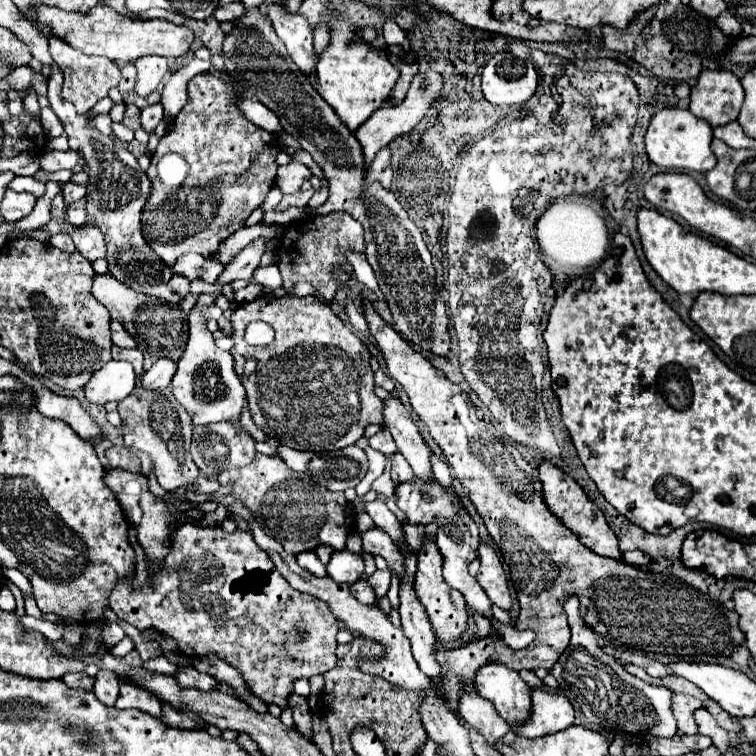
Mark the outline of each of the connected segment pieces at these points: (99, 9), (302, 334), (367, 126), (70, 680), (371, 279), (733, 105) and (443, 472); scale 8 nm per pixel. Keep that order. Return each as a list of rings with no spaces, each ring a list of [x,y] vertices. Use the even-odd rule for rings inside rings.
[[[34,4],[34,18],[52,28],[52,36],[64,40],[76,50],[82,50],[88,56],[106,56],[110,60],[136,60],[142,56],[166,56],[178,58],[184,56],[194,40],[194,34],[186,26],[176,26],[166,20],[136,20],[118,14],[114,8],[98,4],[92,12],[66,12],[54,6]]]
[[[262,294],[252,302],[240,304],[232,312],[230,320],[234,324],[234,348],[230,350],[234,358],[234,372],[244,382],[252,420],[266,436],[296,450],[324,452],[354,444],[368,424],[382,424],[382,400],[372,392],[374,372],[370,368],[370,352],[366,344],[338,316],[334,316],[328,304],[322,304],[316,296],[270,298],[268,294]],[[252,320],[272,324],[276,330],[276,342],[270,346],[250,346],[244,340],[244,326]],[[248,358],[258,362],[250,376],[244,374],[244,362]]]
[[[428,70],[426,74],[416,74],[412,84],[410,84],[410,90],[408,90],[408,96],[406,100],[396,106],[396,108],[378,108],[356,132],[356,140],[360,142],[362,146],[362,152],[364,152],[364,168],[368,168],[374,160],[374,156],[378,154],[378,150],[382,150],[384,146],[388,146],[394,138],[410,132],[422,118],[424,114],[428,112],[430,104],[440,96],[440,90],[442,90],[442,76],[434,70]]]
[[[68,672],[62,676],[64,684],[68,688],[82,688],[82,690],[92,690],[94,686],[94,678],[88,676],[86,672]]]
[[[350,252],[350,258],[352,258],[350,262],[352,262],[352,266],[354,266],[354,278],[356,278],[364,288],[372,290],[378,298],[384,298],[382,292],[378,292],[378,290],[380,290],[380,288],[378,288],[378,280],[376,280],[376,276],[374,276],[368,260],[364,258],[364,254],[360,254],[360,252]]]
[[[702,70],[690,94],[690,112],[710,126],[728,124],[738,118],[744,90],[730,70]]]
[[[432,452],[432,472],[436,481],[444,487],[452,485],[452,477],[450,475],[449,467],[446,462],[441,460],[436,454]]]

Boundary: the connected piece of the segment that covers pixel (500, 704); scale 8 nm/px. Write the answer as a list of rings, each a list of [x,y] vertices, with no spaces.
[[[488,662],[476,672],[474,686],[496,706],[498,714],[508,724],[528,720],[532,708],[532,688],[518,676],[516,670],[510,670],[504,664]]]

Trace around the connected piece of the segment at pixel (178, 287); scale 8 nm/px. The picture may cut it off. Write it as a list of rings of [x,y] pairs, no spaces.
[[[170,278],[168,288],[184,298],[184,296],[190,294],[190,280],[188,280],[188,278]]]

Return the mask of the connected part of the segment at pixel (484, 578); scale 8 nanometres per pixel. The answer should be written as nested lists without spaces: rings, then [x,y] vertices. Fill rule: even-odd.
[[[482,542],[478,548],[478,556],[482,564],[480,574],[476,576],[480,586],[496,606],[500,606],[502,610],[510,610],[512,600],[508,592],[508,579],[498,554],[490,544]]]

